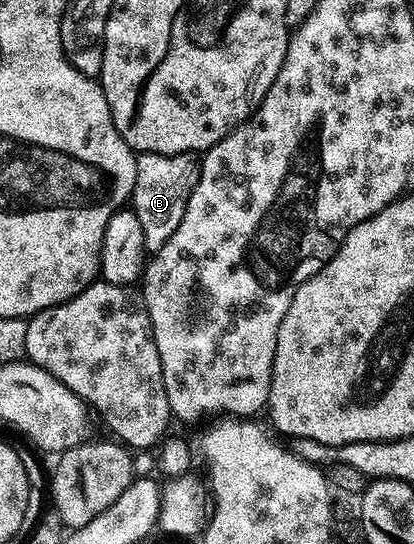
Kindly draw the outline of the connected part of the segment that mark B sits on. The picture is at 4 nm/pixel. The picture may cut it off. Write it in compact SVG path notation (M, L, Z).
M140 154L135 159L135 183L129 199L130 209L141 220L143 248L148 255L165 248L165 240L177 232L185 204L199 179L200 159L193 154Z

